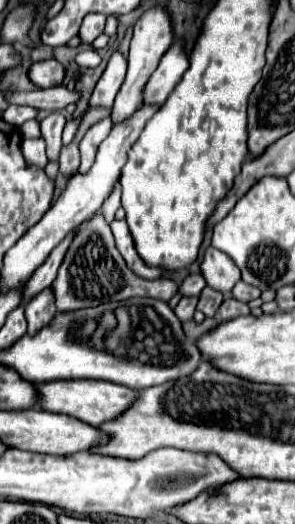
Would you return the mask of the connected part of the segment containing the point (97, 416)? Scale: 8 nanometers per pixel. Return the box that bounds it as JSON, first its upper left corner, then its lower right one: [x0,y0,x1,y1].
[36,380,138,426]

